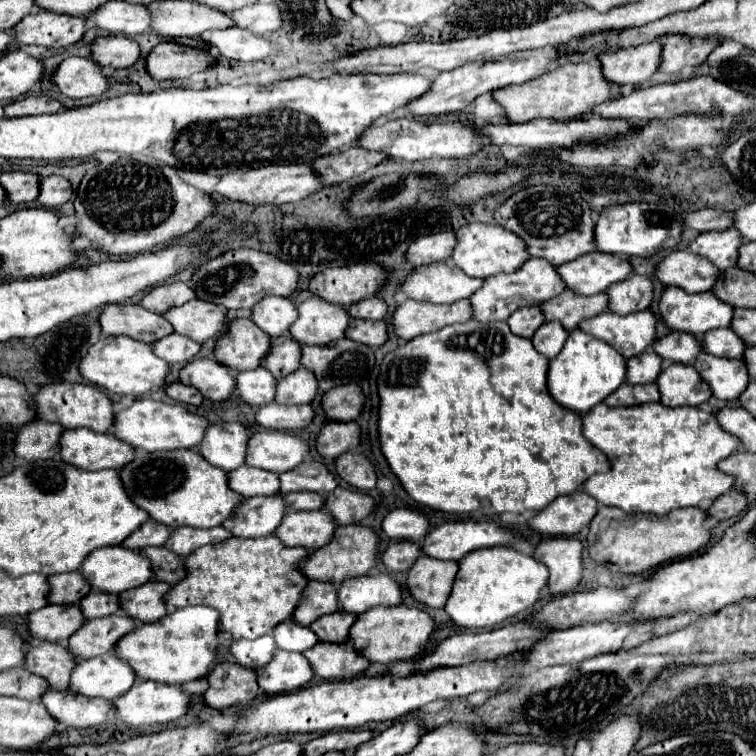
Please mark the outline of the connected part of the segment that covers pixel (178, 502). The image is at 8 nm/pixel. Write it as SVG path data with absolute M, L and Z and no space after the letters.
M183 448L171 452L139 452L133 462L121 470L121 478L131 500L149 512L149 516L167 526L213 528L233 516L243 498L229 488L225 470L211 466L197 450Z

